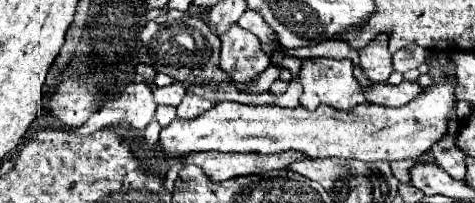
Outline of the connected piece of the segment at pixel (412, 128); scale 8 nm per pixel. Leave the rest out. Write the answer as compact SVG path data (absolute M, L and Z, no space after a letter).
M439 53L429 65L429 75L433 77L433 85L423 89L423 93L403 107L383 107L375 103L357 105L353 111L337 111L329 105L321 105L315 111L307 111L305 107L285 109L277 105L243 105L233 101L221 101L211 111L199 115L195 121L173 121L169 127L161 131L159 147L175 157L189 155L195 151L237 151L237 153L283 153L289 149L301 151L309 157L343 157L343 159L359 159L359 161L397 161L419 157L431 149L431 145L445 137L449 113L455 107L455 77L447 79L443 71L451 63L447 53Z

